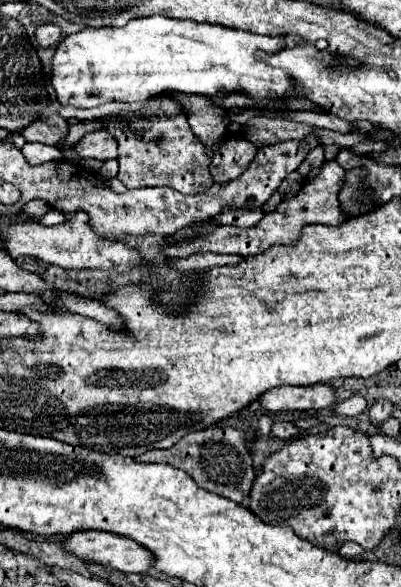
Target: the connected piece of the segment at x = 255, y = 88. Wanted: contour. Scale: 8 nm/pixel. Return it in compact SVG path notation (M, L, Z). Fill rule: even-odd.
M150 16L150 18L140 18L140 20L130 20L126 26L122 28L84 28L76 34L70 34L66 40L62 40L56 48L54 60L52 60L52 86L58 94L58 100L64 106L76 106L76 108L94 108L106 102L138 102L138 100L148 100L152 96L160 96L166 92L184 92L184 94L202 94L202 96L216 96L218 92L244 92L246 96L254 98L254 100L284 100L284 96L296 96L296 82L292 80L292 76L288 76L282 68L272 68L268 66L258 52L264 54L276 54L280 50L286 48L294 48L294 46L302 46L304 40L300 36L260 36L260 34L252 34L252 32L244 32L244 30L232 30L220 24L198 24L198 22L190 22L190 20L168 20L166 16Z

